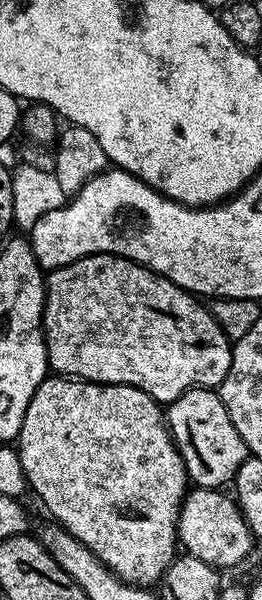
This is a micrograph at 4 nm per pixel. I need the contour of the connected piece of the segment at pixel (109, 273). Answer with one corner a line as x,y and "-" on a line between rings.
93,254
69,266
50,269
46,273
45,283
47,302
43,306
43,331
47,338
47,362
52,373
77,380
90,380
93,384
128,384
137,390
145,390
145,394
149,394
163,406
173,403
179,395
188,392
190,388
218,389
225,374
229,374
233,344
215,321
212,309
192,296
190,292
186,292
181,286
169,282
169,278
158,276
144,264
138,264
132,260
114,256
114,254

